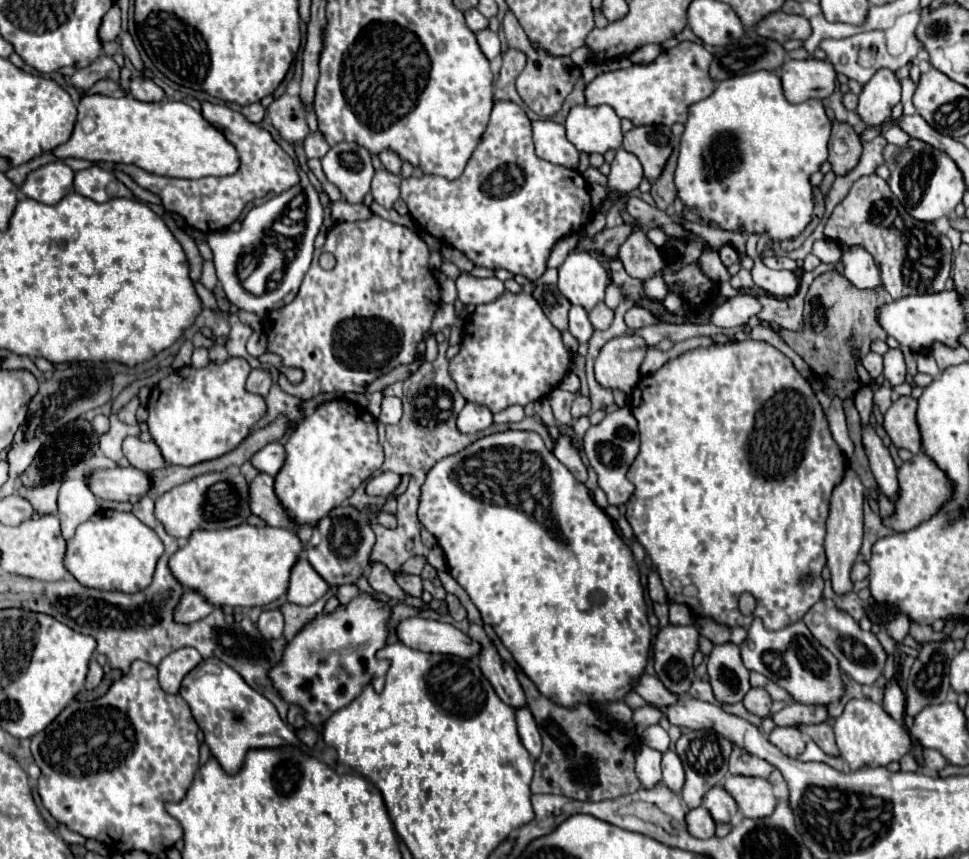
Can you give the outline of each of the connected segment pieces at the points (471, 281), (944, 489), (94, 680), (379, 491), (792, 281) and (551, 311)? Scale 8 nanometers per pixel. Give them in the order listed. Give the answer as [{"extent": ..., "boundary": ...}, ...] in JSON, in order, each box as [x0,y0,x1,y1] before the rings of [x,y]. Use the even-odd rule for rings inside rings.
[{"extent":[456,271,504,305],"boundary":[[[460,271],[456,279],[458,287],[458,299],[464,305],[482,305],[482,303],[492,303],[498,295],[504,293],[504,283],[496,277],[488,279],[478,279],[472,277],[468,271]]]},{"extent":[884,451,952,531],"boundary":[[[922,451],[898,469],[898,481],[900,495],[896,499],[896,515],[884,519],[884,523],[894,531],[916,529],[916,525],[928,521],[928,517],[934,517],[944,507],[944,503],[952,499],[952,481],[948,481],[946,473]]]},{"extent":[86,657,104,691],"boundary":[[[92,657],[92,659],[90,659],[90,671],[88,671],[88,677],[86,677],[86,689],[92,691],[94,687],[98,687],[100,681],[102,681],[102,675],[104,675],[102,667],[98,665],[96,657]]]},{"extent":[366,473,400,497],"boundary":[[[380,473],[378,477],[372,477],[366,485],[368,495],[382,495],[388,497],[394,493],[394,489],[400,485],[400,475],[398,473]]]},{"extent":[752,259,798,297],"boundary":[[[762,259],[754,261],[752,279],[760,289],[764,289],[766,293],[776,295],[776,297],[790,297],[798,289],[798,279],[792,271],[770,269],[762,263]]]},{"extent":[532,285,570,331],"boundary":[[[538,285],[532,295],[542,305],[544,313],[552,321],[552,325],[560,331],[566,331],[568,329],[570,301],[558,291],[558,287],[556,285]]]}]

